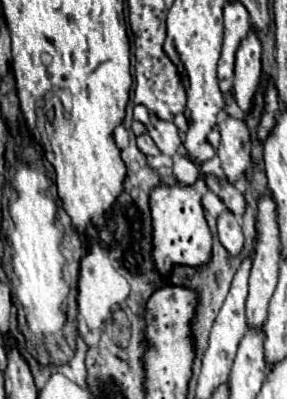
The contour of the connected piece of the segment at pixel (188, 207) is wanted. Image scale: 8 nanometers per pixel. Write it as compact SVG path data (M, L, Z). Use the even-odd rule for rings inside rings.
M197 180L195 186L177 186L177 184L163 184L151 192L151 216L153 216L153 260L157 266L157 272L161 276L169 274L173 264L189 264L189 266L201 266L207 264L211 258L211 232L203 218L203 206L201 196L207 190L203 180Z

